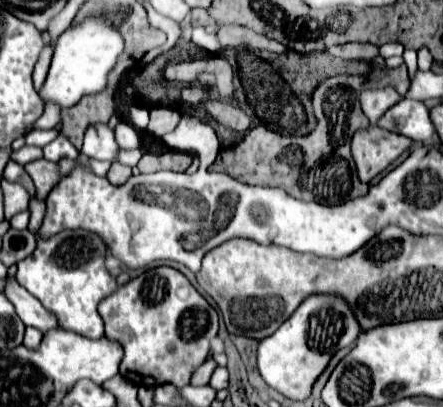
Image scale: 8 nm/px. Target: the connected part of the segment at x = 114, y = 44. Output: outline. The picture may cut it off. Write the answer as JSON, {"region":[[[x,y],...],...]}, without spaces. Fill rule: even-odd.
{"region":[[[89,17],[81,25],[69,27],[65,33],[59,35],[55,43],[53,61],[51,61],[47,79],[39,91],[43,103],[53,101],[59,107],[71,107],[79,103],[83,95],[103,91],[107,85],[107,75],[115,67],[121,51],[123,51],[123,37],[105,19]]]}

